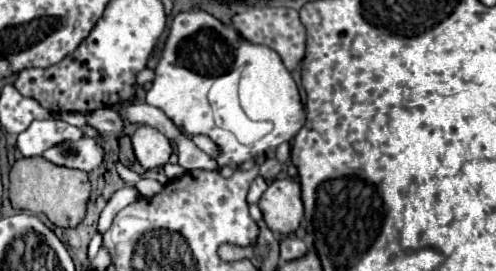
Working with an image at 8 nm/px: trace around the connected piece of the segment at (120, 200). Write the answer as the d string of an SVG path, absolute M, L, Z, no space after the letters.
M125 187L125 189L115 191L113 197L107 201L105 209L103 209L101 215L99 215L97 233L105 233L105 231L111 227L111 221L113 221L113 217L117 215L117 211L119 211L121 207L125 207L127 203L131 203L133 199L137 199L137 197L139 197L139 193L137 193L135 187Z

